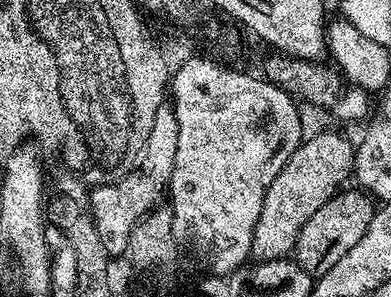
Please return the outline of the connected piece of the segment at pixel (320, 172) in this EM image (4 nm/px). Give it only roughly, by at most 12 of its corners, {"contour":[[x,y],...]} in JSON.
{"contour":[[304,139],[265,190],[251,256],[282,260],[352,179],[355,144]]}

